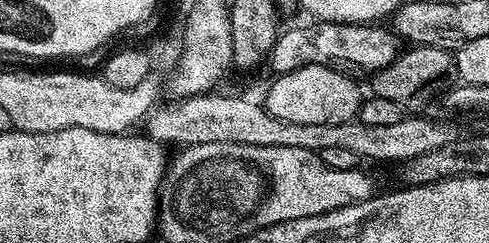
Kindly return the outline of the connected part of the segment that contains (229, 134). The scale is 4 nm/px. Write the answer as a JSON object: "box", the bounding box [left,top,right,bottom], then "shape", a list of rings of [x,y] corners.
{"box":[147,95,458,165],"shape":[[[193,95],[190,99],[173,99],[169,104],[158,106],[148,116],[147,134],[162,145],[177,143],[194,147],[200,143],[238,143],[239,145],[275,145],[276,147],[298,147],[308,151],[323,149],[351,149],[362,160],[374,159],[377,163],[403,165],[411,157],[431,153],[458,142],[457,127],[445,119],[421,119],[425,117],[403,117],[395,125],[363,125],[359,121],[339,125],[295,125],[294,122],[279,121],[260,102],[239,99],[235,95]]]}

